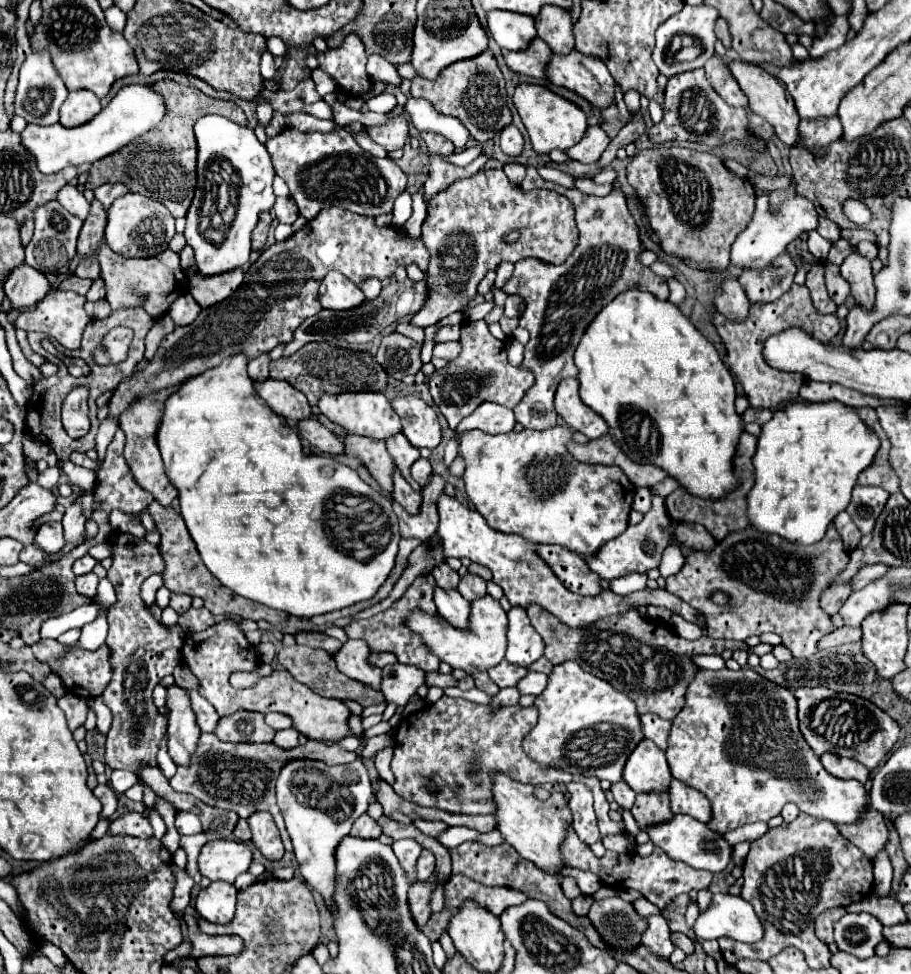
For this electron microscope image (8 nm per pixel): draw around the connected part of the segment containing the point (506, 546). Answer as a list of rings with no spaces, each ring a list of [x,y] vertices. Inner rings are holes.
[[[442,495],[438,501],[438,513],[440,513],[440,525],[438,525],[438,535],[442,537],[444,545],[444,555],[446,557],[468,557],[478,565],[488,567],[494,575],[494,583],[498,583],[504,589],[506,599],[510,601],[512,607],[522,607],[528,609],[532,603],[540,605],[542,609],[550,611],[554,617],[558,617],[560,623],[568,627],[584,627],[594,623],[596,619],[610,617],[610,615],[622,615],[628,613],[630,609],[640,609],[648,605],[662,605],[670,609],[672,613],[684,617],[690,623],[696,623],[698,627],[706,629],[706,623],[700,619],[700,613],[690,607],[688,603],[682,603],[676,595],[670,595],[668,591],[662,589],[644,589],[644,591],[634,591],[634,595],[614,595],[612,591],[602,591],[602,595],[596,597],[582,597],[578,593],[568,591],[560,579],[554,575],[554,571],[538,557],[536,545],[524,537],[518,535],[502,535],[500,531],[494,531],[486,525],[482,515],[478,511],[472,511],[458,503],[454,497]]]

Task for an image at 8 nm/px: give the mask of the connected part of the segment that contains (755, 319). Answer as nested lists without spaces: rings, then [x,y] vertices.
[[[792,285],[786,295],[782,295],[780,299],[776,299],[772,303],[750,303],[748,317],[738,323],[734,323],[726,315],[718,313],[714,309],[714,305],[710,305],[710,313],[712,313],[712,323],[728,351],[728,367],[734,373],[734,377],[740,381],[740,385],[744,387],[750,407],[778,407],[780,403],[784,403],[784,399],[794,401],[794,399],[798,399],[798,389],[806,381],[798,373],[782,373],[782,371],[774,371],[772,367],[766,365],[766,361],[762,359],[762,343],[768,339],[770,333],[784,331],[786,327],[802,327],[804,331],[818,337],[822,343],[828,343],[840,331],[840,321],[838,321],[836,313],[834,315],[818,313],[814,309],[810,293],[804,285]]]

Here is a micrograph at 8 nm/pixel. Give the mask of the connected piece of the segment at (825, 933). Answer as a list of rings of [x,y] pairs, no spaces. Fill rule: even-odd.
[[[836,907],[836,909],[828,909],[828,911],[824,911],[822,915],[816,917],[814,927],[816,927],[816,935],[818,935],[820,941],[824,941],[826,945],[834,943],[834,939],[832,939],[832,931],[834,931],[832,925],[834,925],[834,921],[838,921],[842,915],[846,915],[846,909]]]

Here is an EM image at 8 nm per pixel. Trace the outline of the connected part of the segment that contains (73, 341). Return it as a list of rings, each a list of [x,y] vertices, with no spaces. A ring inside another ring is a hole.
[[[54,289],[50,291],[50,295],[46,295],[46,299],[42,299],[42,303],[38,303],[38,307],[30,311],[20,311],[16,317],[16,327],[24,331],[44,331],[50,337],[54,337],[58,343],[62,343],[66,349],[80,349],[84,327],[90,323],[90,317],[84,311],[84,303],[86,297],[78,293]]]

